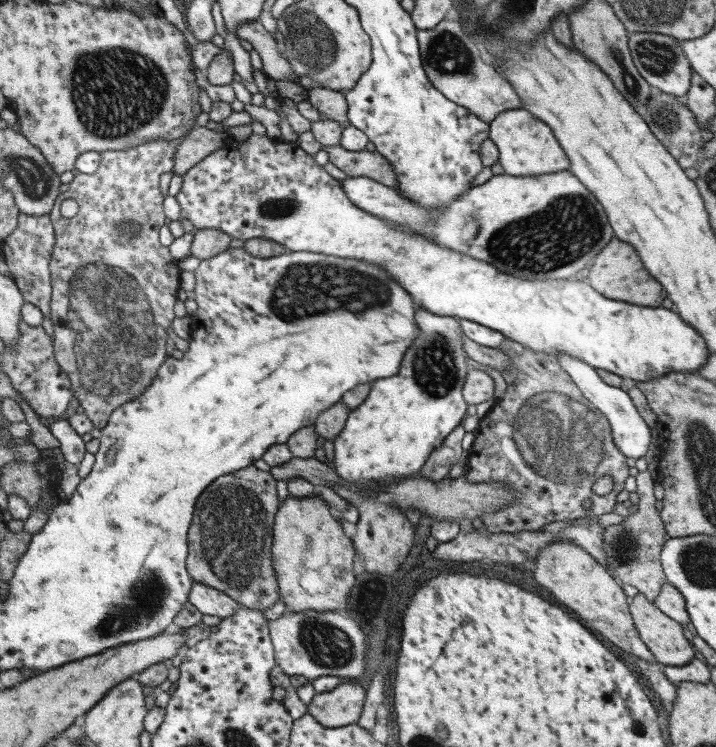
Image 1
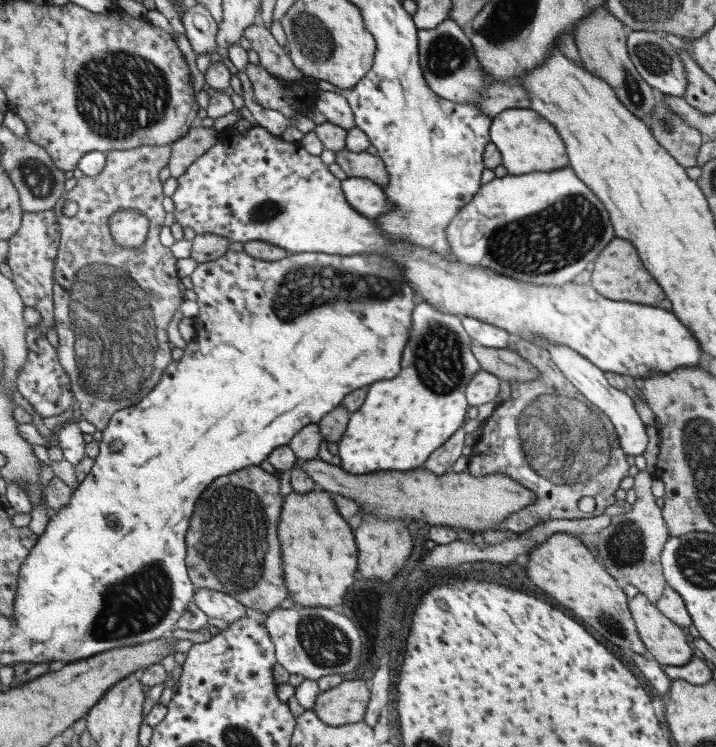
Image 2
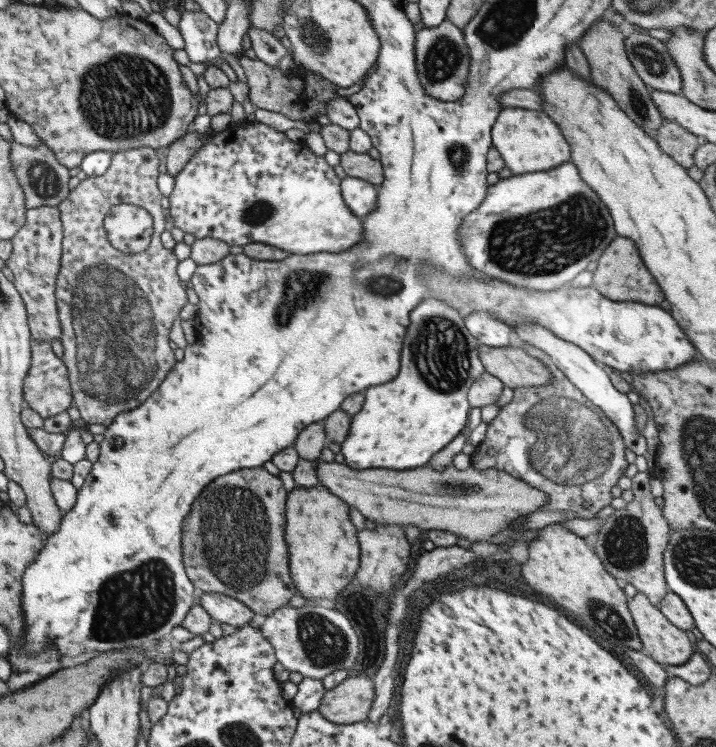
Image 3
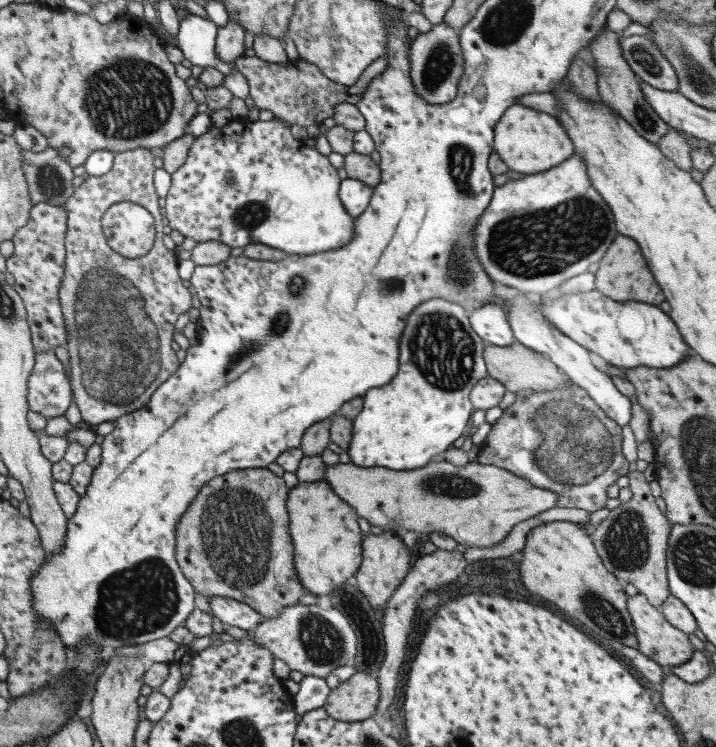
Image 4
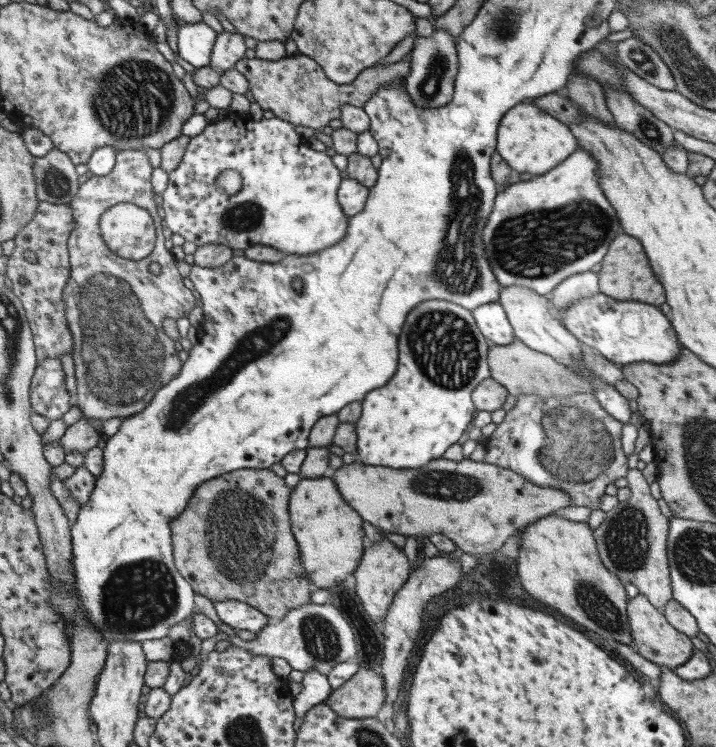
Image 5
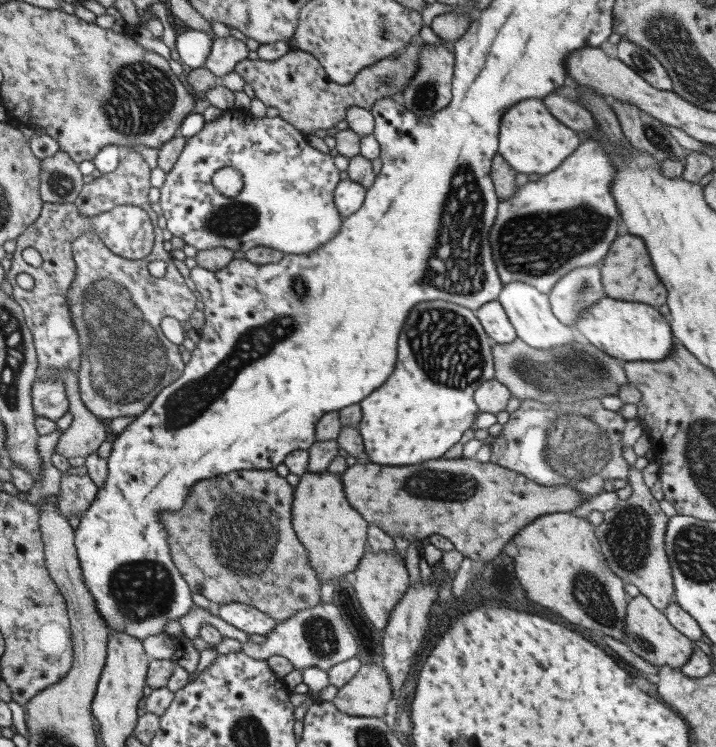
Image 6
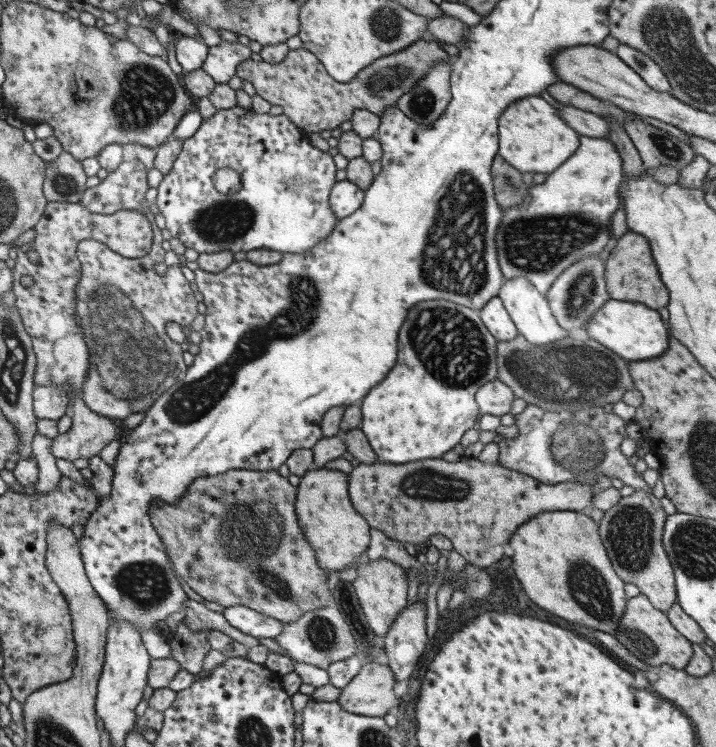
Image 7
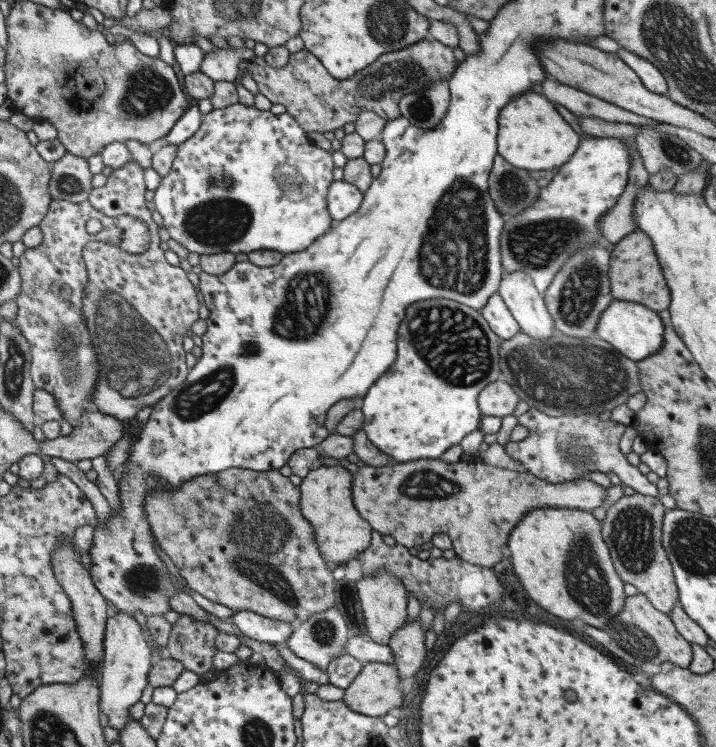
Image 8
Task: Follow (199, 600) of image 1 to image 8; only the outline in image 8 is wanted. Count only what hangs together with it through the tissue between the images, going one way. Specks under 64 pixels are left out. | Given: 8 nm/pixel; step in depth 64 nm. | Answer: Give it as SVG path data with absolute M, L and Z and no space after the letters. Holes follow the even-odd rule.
M248 610L234 611L229 621L237 626L244 636L270 644L286 642L294 630L293 624L268 619Z

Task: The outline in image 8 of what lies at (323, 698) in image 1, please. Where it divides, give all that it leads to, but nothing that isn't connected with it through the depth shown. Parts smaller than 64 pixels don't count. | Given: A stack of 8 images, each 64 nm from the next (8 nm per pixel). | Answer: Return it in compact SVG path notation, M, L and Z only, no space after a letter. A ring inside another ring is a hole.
M371 662L363 665L352 684L346 688L342 701L354 712L384 717L404 700L398 689L400 678L393 664Z

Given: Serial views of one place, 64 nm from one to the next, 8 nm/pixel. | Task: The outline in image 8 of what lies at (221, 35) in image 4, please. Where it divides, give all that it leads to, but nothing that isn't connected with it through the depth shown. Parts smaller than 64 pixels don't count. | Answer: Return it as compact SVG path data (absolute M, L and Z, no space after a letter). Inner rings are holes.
M218 48L205 54L201 70L211 80L218 83L233 83L237 80L240 62L253 61L254 50L244 48Z

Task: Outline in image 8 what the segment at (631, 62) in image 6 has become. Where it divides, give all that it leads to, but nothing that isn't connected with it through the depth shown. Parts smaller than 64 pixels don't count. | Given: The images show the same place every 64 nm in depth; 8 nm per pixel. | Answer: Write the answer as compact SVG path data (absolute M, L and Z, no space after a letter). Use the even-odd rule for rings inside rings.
M622 47L618 50L618 57L641 79L641 82L648 90L661 95L668 93L669 86L666 83L665 77L649 60L642 59L634 52L630 52L630 50Z

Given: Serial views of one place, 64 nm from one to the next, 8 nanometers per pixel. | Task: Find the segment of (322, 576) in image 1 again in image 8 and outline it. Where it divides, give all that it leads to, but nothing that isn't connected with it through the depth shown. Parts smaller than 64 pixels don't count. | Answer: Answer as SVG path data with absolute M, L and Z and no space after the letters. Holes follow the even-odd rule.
M318 464L303 479L299 490L299 510L311 525L316 536L319 552L331 567L347 564L368 548L373 529L356 511L352 499L354 476L342 465L323 466Z

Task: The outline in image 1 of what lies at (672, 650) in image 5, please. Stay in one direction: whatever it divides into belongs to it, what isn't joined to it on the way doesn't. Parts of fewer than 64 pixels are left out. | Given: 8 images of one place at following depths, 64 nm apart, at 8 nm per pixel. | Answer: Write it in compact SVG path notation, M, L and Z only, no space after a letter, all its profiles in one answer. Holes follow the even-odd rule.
M639 592L633 598L630 598L629 609L640 638L646 643L648 649L652 651L656 662L662 664L662 666L682 666L688 664L697 656L693 644L686 638L685 630L681 624L666 616L642 593Z

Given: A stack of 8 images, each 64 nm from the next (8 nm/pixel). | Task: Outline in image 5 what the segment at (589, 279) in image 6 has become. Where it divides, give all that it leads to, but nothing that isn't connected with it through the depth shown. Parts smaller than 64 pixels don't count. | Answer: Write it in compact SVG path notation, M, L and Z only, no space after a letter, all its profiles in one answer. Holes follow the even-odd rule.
M582 272L582 274L574 274L566 280L562 280L554 294L551 294L550 307L553 311L562 314L560 306L566 306L568 302L576 300L576 298L584 298L584 296L592 296L598 292L598 276L594 272Z

